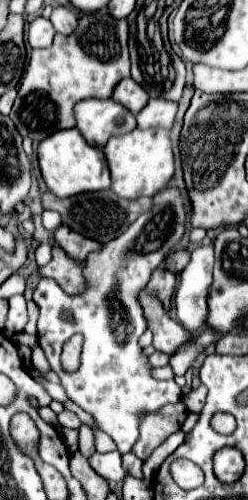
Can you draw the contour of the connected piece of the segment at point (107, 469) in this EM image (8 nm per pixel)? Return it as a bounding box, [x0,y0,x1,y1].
[88,452,126,482]

